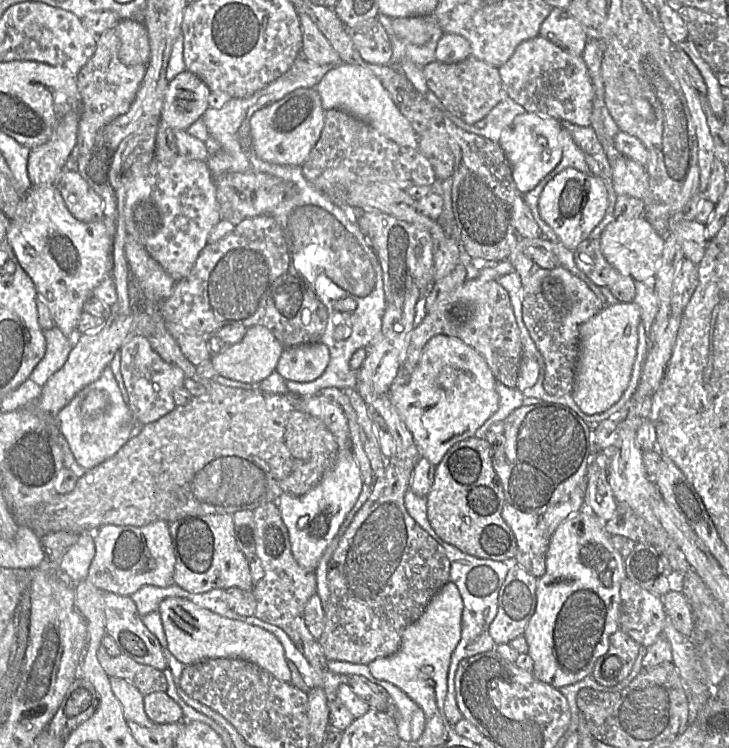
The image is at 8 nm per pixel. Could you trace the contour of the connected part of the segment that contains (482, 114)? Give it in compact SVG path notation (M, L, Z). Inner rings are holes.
M474 57L453 64L434 60L422 70L428 89L450 113L469 125L484 119L495 106L508 97L498 68Z

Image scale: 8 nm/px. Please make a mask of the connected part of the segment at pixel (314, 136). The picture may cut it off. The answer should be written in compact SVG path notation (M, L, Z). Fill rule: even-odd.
M298 88L257 110L250 118L252 146L256 156L272 164L302 167L320 137L325 112L315 88Z

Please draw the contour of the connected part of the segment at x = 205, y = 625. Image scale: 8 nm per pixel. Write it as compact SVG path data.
M166 598L158 610L168 649L185 666L205 659L239 658L258 665L283 682L291 682L283 646L272 633L263 628L223 617L184 598Z

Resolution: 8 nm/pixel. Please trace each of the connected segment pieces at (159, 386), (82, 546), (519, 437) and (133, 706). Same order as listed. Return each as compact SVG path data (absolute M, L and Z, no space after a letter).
M133 334L121 347L121 373L129 395L129 409L136 420L149 424L175 409L173 392L184 386L183 370L164 361L141 334Z
M92 532L77 533L80 534L77 543L67 551L59 566L61 572L70 578L72 585L87 578L96 553L95 534Z
M541 402L523 405L503 421L499 440L491 444L492 466L501 482L505 503L522 512L542 516L549 508L566 501L577 486L587 479L593 426L565 405Z
M110 677L111 689L119 700L126 721L133 721L141 726L149 727L154 724L144 710L144 695L129 681Z

